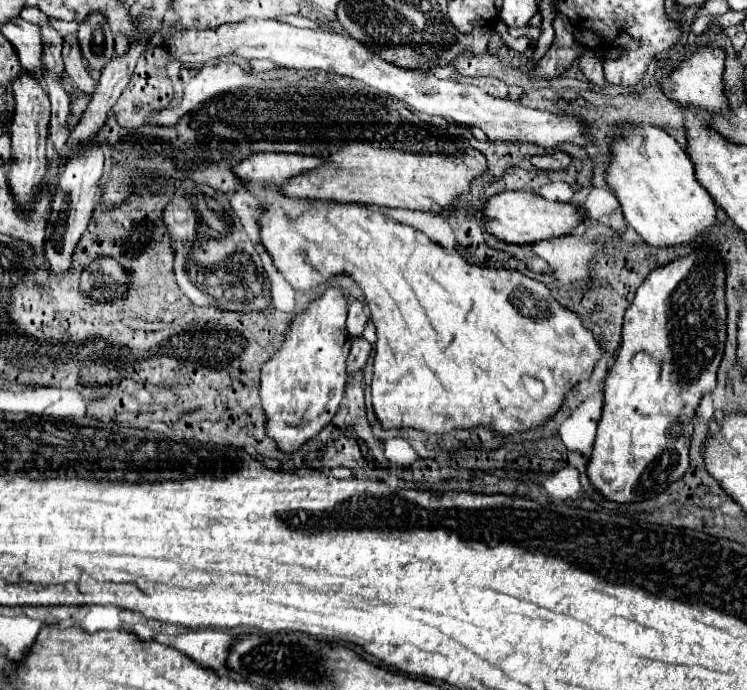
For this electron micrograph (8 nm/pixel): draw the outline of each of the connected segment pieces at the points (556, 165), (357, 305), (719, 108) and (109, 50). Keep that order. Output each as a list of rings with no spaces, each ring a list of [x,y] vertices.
[[[551,152],[545,156],[533,156],[531,164],[539,170],[547,170],[547,172],[557,172],[557,170],[567,170],[571,164],[571,156],[567,156],[565,152]]]
[[[351,302],[349,304],[349,316],[347,316],[347,332],[351,338],[359,338],[363,336],[367,324],[367,316],[363,312],[363,302]]]
[[[707,46],[697,50],[693,56],[689,56],[681,68],[673,70],[665,80],[663,86],[667,90],[667,94],[681,102],[681,104],[691,104],[691,106],[699,106],[701,110],[707,112],[727,112],[727,98],[723,96],[723,84],[721,84],[721,74],[723,74],[723,60],[725,60],[725,52],[721,48],[715,46]]]
[[[95,14],[79,24],[79,48],[83,58],[87,60],[89,70],[103,70],[103,64],[113,56],[113,32],[107,26],[105,18]]]

